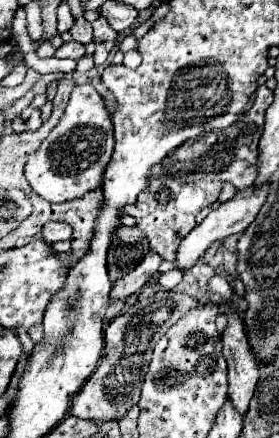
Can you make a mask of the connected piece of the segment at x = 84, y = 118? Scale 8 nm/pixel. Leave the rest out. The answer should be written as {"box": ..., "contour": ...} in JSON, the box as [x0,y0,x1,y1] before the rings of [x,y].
{"box":[25,84,113,204],"contour":[[[89,84],[75,86],[63,118],[43,140],[43,144],[29,156],[25,164],[25,176],[31,188],[41,198],[57,204],[69,202],[101,184],[111,154],[113,154],[113,124],[101,94]]]}

